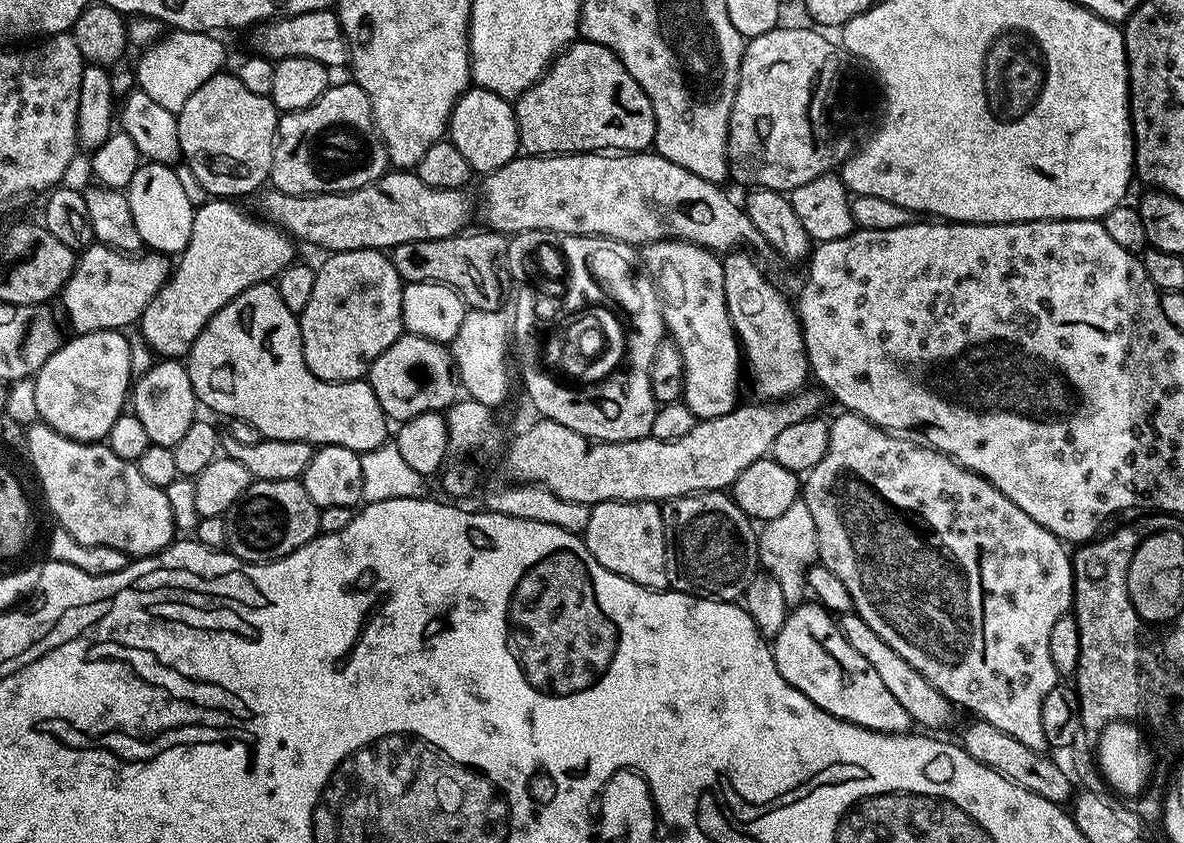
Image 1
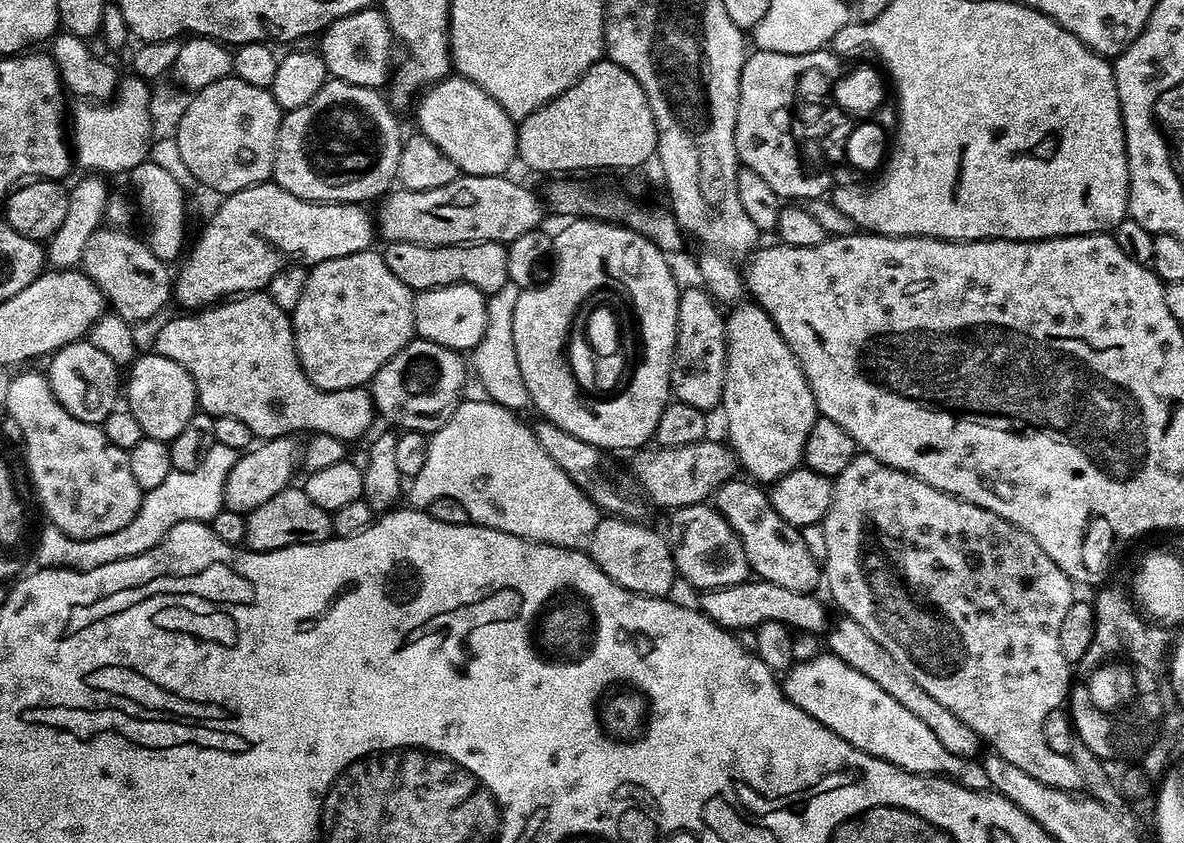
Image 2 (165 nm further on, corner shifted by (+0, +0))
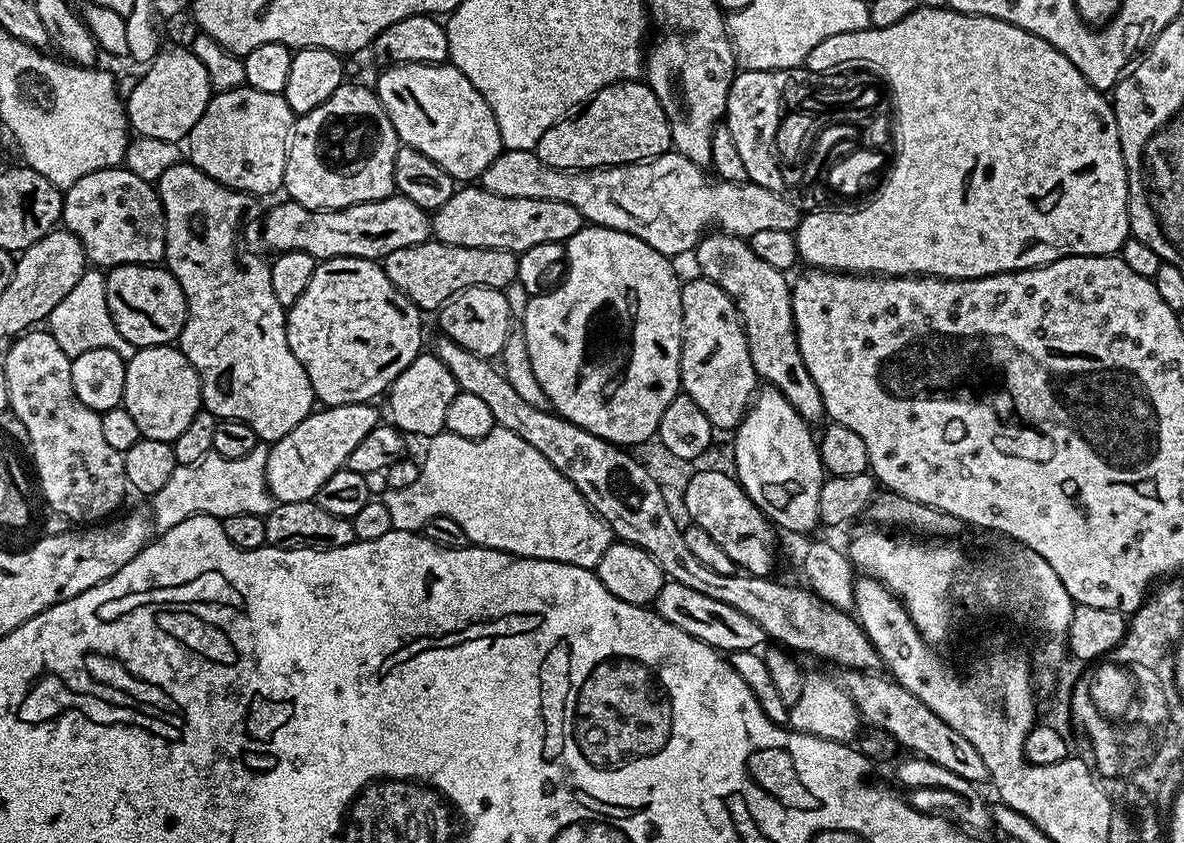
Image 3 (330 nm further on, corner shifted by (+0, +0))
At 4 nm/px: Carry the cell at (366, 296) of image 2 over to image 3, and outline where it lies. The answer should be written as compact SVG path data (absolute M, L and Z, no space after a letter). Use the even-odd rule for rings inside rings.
M339 256L333 260L321 260L317 263L314 278L310 278L306 291L298 298L298 302L294 302L292 308L287 309L286 334L290 342L290 350L294 350L294 358L302 362L302 370L306 370L306 378L310 378L313 397L319 403L321 400L321 405L333 408L347 404L367 404L375 401L377 399L375 396L383 397L398 378L398 374L402 374L402 370L406 370L406 366L410 366L410 362L414 362L414 358L421 355L423 348L420 347L424 344L424 324L420 321L420 316L422 316L421 309L417 308L414 302L410 302L410 298L406 298L406 294L402 294L402 290L398 290L394 282L390 282L390 278L377 261Z

